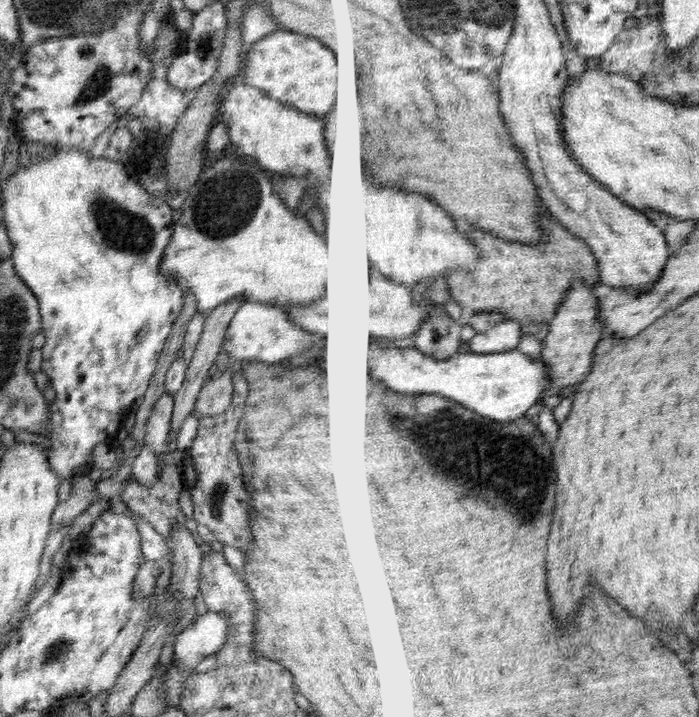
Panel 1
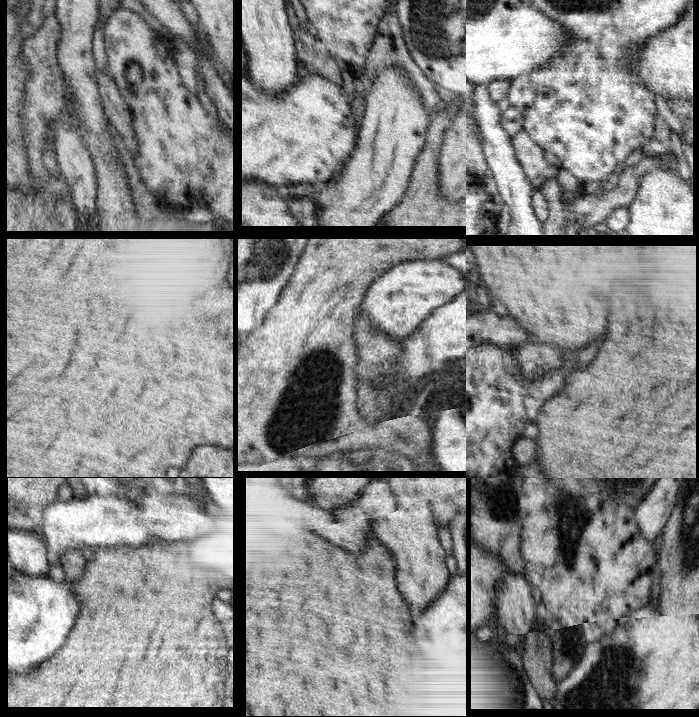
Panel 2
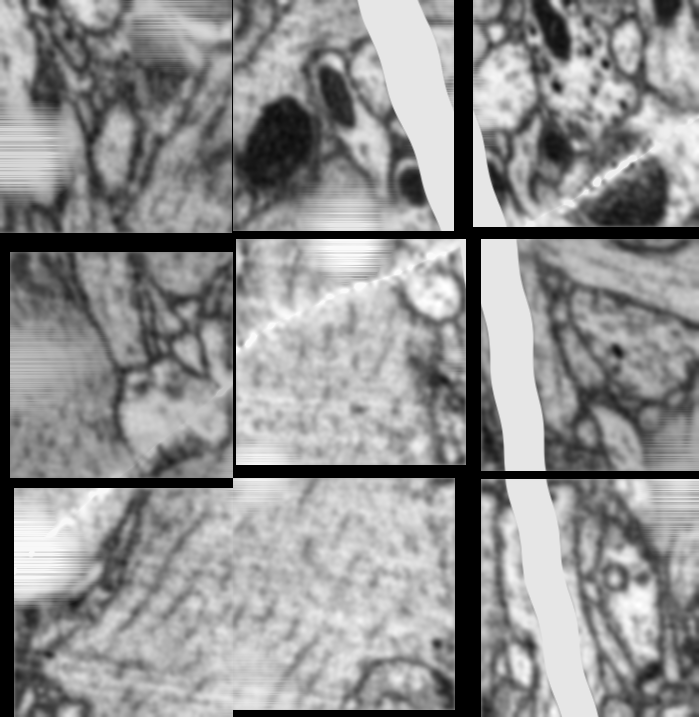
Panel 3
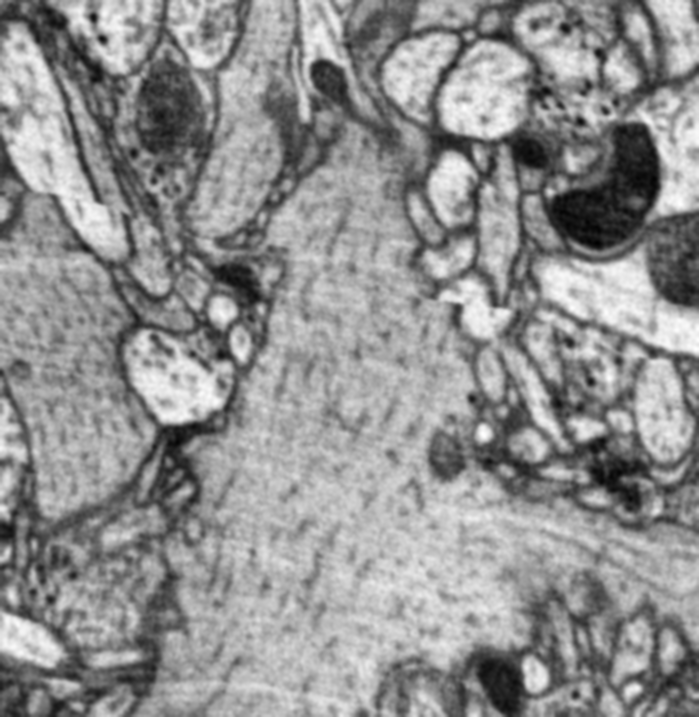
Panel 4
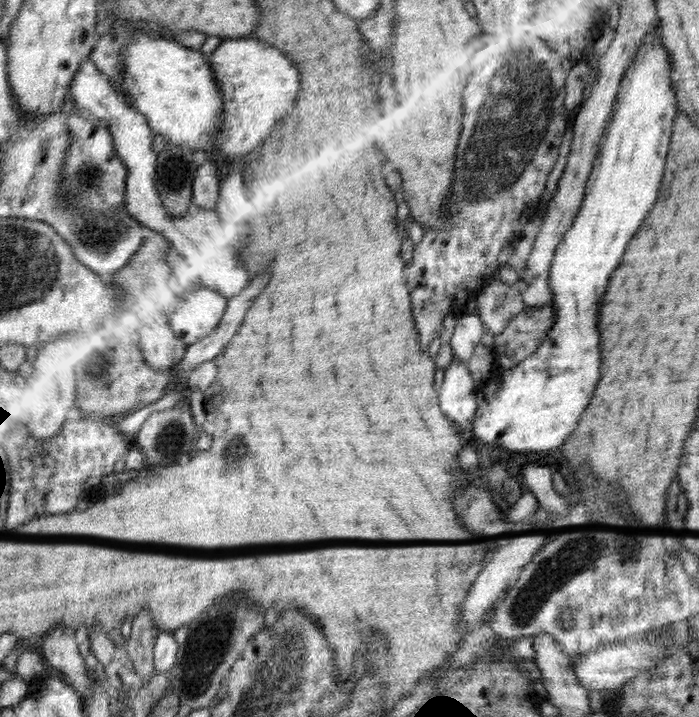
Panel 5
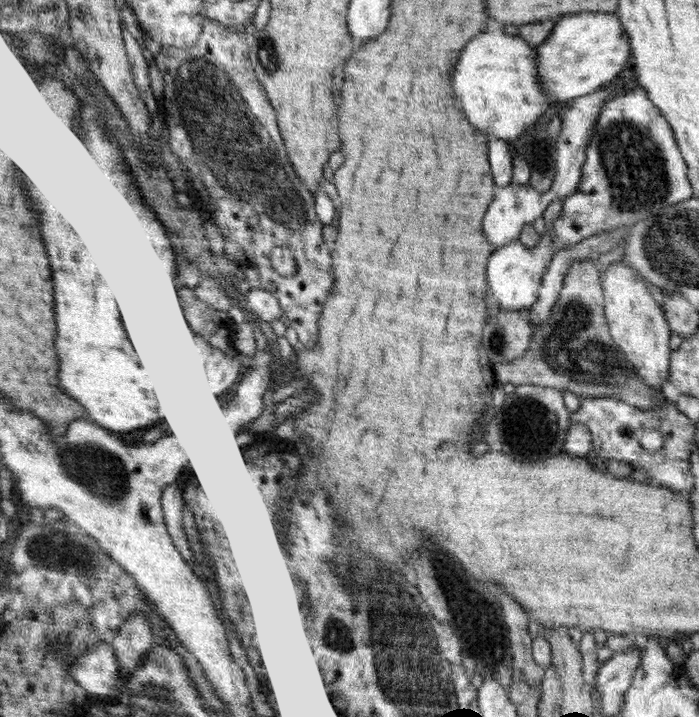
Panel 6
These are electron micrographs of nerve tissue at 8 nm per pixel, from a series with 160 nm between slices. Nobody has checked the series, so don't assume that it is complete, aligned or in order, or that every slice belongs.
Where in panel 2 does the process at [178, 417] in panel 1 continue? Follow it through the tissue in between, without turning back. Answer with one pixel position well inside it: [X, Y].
[285, 393]

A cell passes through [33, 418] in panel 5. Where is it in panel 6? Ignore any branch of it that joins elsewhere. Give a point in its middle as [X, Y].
[637, 325]

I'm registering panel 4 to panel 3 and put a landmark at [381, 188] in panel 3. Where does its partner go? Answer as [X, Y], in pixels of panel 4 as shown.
[409, 185]

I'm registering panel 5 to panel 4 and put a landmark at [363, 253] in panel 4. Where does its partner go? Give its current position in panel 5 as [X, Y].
[318, 293]

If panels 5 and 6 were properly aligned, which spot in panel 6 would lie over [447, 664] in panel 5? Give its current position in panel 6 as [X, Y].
[234, 698]

